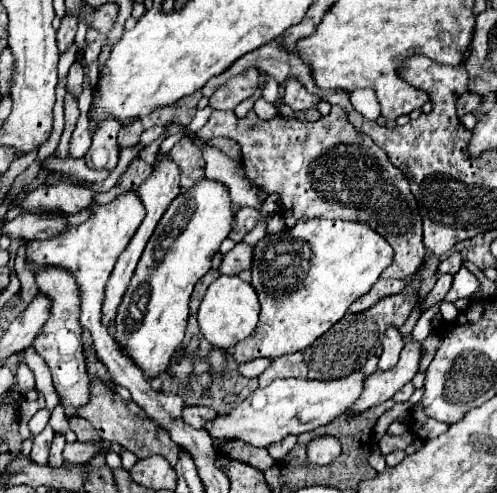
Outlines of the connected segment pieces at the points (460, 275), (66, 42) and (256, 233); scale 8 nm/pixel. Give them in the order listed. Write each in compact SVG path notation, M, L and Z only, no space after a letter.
M460 268L456 274L454 274L454 282L452 282L452 288L450 292L446 294L446 300L448 302L456 302L460 298L470 298L476 288L478 288L478 278L468 270L468 268Z
M72 16L62 18L60 30L58 30L58 48L60 48L60 52L64 52L74 42L76 28L78 28L78 20L72 20Z
M259 222L244 238L243 242L255 246L256 243L267 235L267 223Z

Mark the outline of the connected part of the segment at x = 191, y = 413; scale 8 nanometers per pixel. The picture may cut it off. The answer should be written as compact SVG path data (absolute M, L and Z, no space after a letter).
M186 406L182 412L182 418L186 424L190 424L194 428L202 428L208 420L216 418L216 412L206 406Z

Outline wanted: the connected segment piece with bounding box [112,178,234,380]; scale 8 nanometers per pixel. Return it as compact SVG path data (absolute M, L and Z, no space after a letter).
M204 178L202 182L198 182L192 188L192 192L180 194L170 204L170 208L158 222L152 238L148 240L148 244L142 252L142 258L136 266L136 272L130 280L130 286L126 288L126 294L118 308L118 314L114 318L114 334L112 334L116 344L120 346L120 350L124 350L124 354L130 356L134 360L134 364L144 372L146 380L152 380L152 378L164 374L170 366L172 356L180 350L180 344L182 344L184 332L186 332L186 320L190 314L190 310L188 310L190 294L192 294L196 282L210 270L214 254L218 252L222 240L230 234L232 218L234 218L234 212L232 212L232 202L230 202L228 190L222 184Z

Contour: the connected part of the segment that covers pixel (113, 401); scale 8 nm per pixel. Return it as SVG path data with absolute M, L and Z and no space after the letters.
M90 382L90 392L92 392L90 402L84 408L80 408L80 416L84 416L96 428L96 432L100 434L102 440L118 442L120 446L124 446L138 458L148 458L148 456L160 454L174 468L174 464L180 456L180 448L176 444L172 444L170 436L164 430L160 430L160 426L156 426L154 420L144 416L144 412L134 402L122 402L122 398L116 392L108 390L102 382Z

